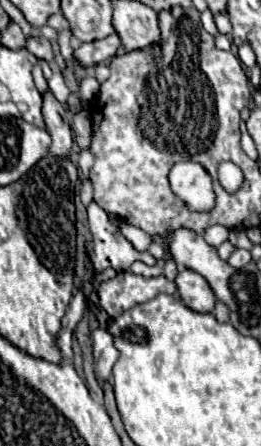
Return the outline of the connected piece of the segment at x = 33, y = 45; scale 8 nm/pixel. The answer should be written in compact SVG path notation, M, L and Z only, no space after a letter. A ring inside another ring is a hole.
M29 37L29 39L27 39L27 51L31 51L35 57L41 57L41 59L45 59L45 61L51 61L51 59L53 59L53 51L51 51L49 39Z

